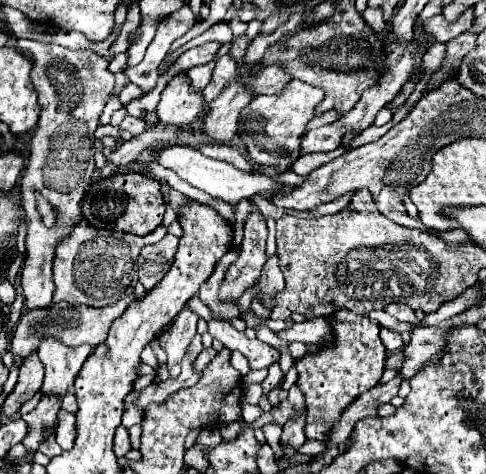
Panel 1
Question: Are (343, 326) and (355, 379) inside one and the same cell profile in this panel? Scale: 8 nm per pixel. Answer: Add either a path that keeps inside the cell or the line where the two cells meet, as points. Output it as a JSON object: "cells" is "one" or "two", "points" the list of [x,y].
{"cells":"one","points":[[351,363]]}

